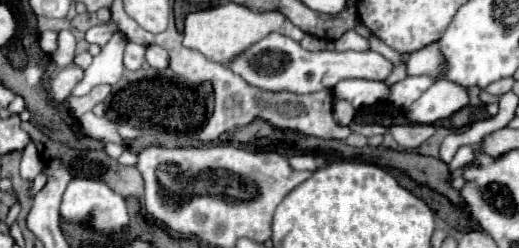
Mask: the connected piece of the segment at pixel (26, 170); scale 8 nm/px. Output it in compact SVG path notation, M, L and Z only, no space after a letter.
M30 142L24 152L22 152L22 164L20 164L20 174L24 180L32 180L34 176L38 176L42 172L42 160L38 156L38 150L36 150L36 144Z

